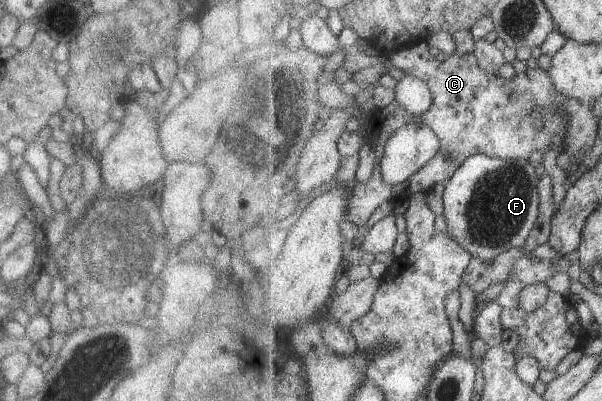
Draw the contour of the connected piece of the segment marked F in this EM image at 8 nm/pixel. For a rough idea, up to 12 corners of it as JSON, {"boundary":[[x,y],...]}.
{"boundary":[[472,155],[447,182],[448,236],[474,258],[523,248],[529,160]]}

